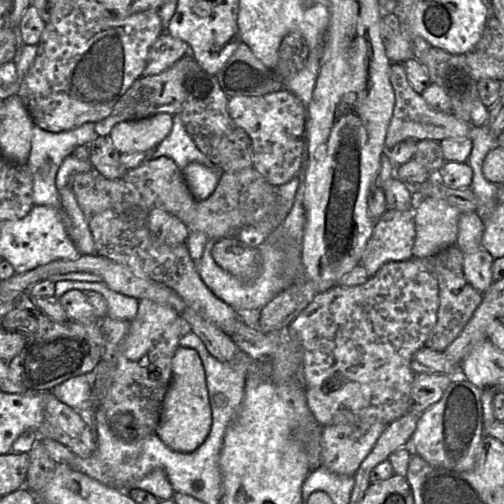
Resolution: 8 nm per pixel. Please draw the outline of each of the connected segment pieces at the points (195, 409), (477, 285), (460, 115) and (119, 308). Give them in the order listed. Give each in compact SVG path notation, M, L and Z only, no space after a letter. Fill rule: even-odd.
M180 345L172 359L172 380L163 401L156 432L172 450L190 453L203 444L211 425L212 410L203 362L196 350Z
M480 247L476 252L464 254L463 258L465 278L476 290L484 294L494 282L493 257L486 249Z
M413 37L412 44L414 57L426 67L431 82L442 87L449 96L454 116L459 120L471 122L470 113L473 103L479 98L478 82L472 78L464 55L449 54L442 49L431 46L421 37Z
M64 280L55 282L55 295L61 297L65 292L76 289L83 292L100 293L107 302L107 314L119 320L132 321L139 308L139 300L117 292L101 282Z

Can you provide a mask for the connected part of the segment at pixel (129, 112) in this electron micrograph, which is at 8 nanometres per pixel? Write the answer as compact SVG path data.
M190 54L185 55L169 70L161 74L143 76L138 79L119 99L111 114L107 118L94 124L97 136L108 137L112 128L120 122L142 120L161 113L168 113L173 117L176 114L180 114L185 99L184 80L189 57Z

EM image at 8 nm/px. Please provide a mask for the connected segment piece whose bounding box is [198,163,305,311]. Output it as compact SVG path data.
M305 163L297 177L299 178L299 186L290 213L285 220L265 238L264 242L258 248L259 255L263 252L267 264L260 270L254 280L239 280L216 263L212 256L212 249L218 240L210 239L206 245L205 251L198 263L198 272L208 288L217 297L237 311L261 309L275 296L304 280L301 277L301 253L305 231Z

